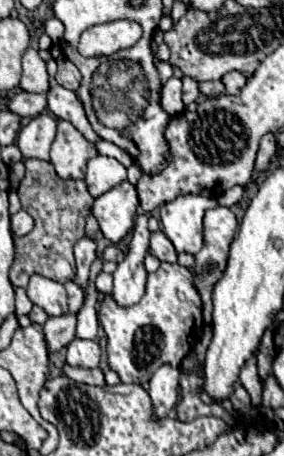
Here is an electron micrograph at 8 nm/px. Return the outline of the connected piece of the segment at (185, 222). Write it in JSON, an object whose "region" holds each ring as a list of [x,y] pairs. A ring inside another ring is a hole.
{"region":[[[180,195],[160,207],[162,231],[178,253],[196,255],[202,249],[202,217],[206,209],[216,205],[216,199],[206,199],[202,195]]]}

